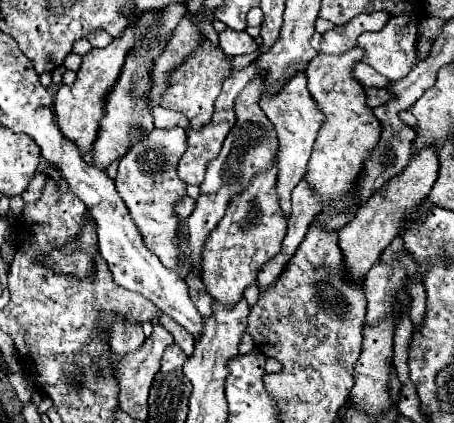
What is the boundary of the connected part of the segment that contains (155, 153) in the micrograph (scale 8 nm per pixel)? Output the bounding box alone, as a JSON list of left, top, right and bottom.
[115,126,187,270]

